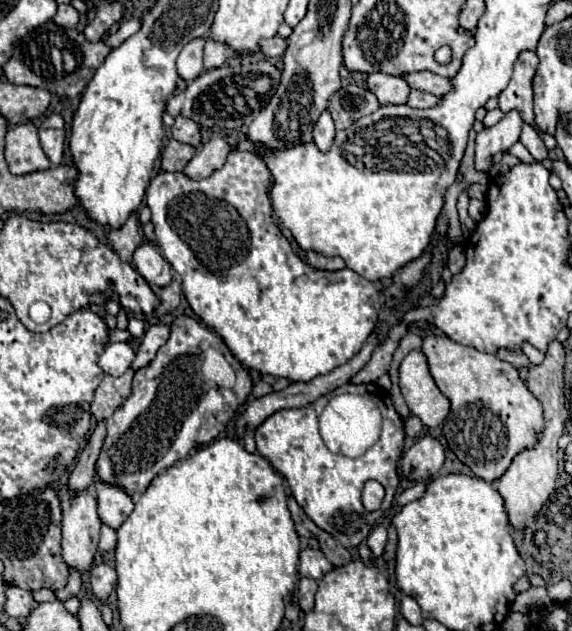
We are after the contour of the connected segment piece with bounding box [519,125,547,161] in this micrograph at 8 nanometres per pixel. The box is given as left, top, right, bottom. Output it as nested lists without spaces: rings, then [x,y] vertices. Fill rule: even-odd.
[[[523,125],[523,133],[521,133],[521,139],[519,139],[527,151],[537,159],[537,161],[543,161],[547,159],[547,147],[543,145],[541,137],[537,135],[537,131],[531,127],[531,125]]]

